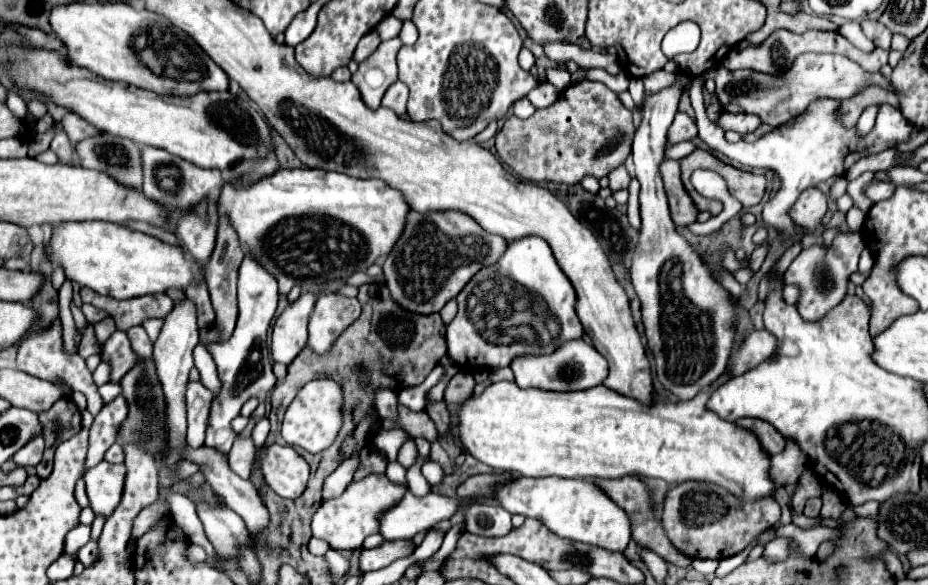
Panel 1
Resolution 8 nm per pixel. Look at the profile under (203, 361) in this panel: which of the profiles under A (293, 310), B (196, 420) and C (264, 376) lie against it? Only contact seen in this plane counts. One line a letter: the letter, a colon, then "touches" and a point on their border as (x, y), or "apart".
A: apart
B: touches (206, 387)
C: touches (215, 366)

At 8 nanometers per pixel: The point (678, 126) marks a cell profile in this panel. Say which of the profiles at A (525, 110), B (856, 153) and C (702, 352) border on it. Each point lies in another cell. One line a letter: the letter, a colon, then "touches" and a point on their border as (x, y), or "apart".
A: apart
B: touches (696, 127)
C: touches (669, 127)

